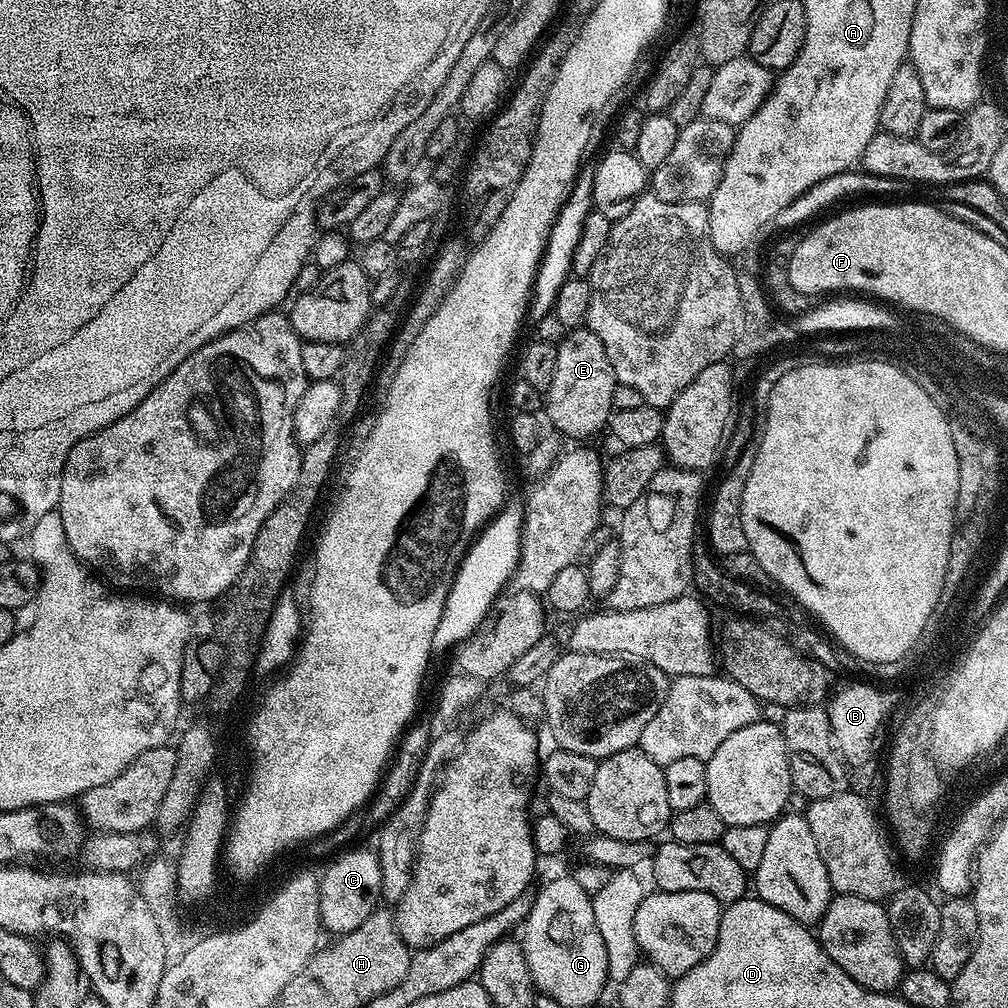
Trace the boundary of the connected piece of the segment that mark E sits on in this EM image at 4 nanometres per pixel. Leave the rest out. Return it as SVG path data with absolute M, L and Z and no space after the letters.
M581 326L571 329L556 349L558 366L554 369L554 382L550 382L550 390L546 393L548 424L565 438L592 436L603 424L605 427L609 423L614 411L612 399L618 381L610 358L606 358L606 346L602 346L598 334Z

